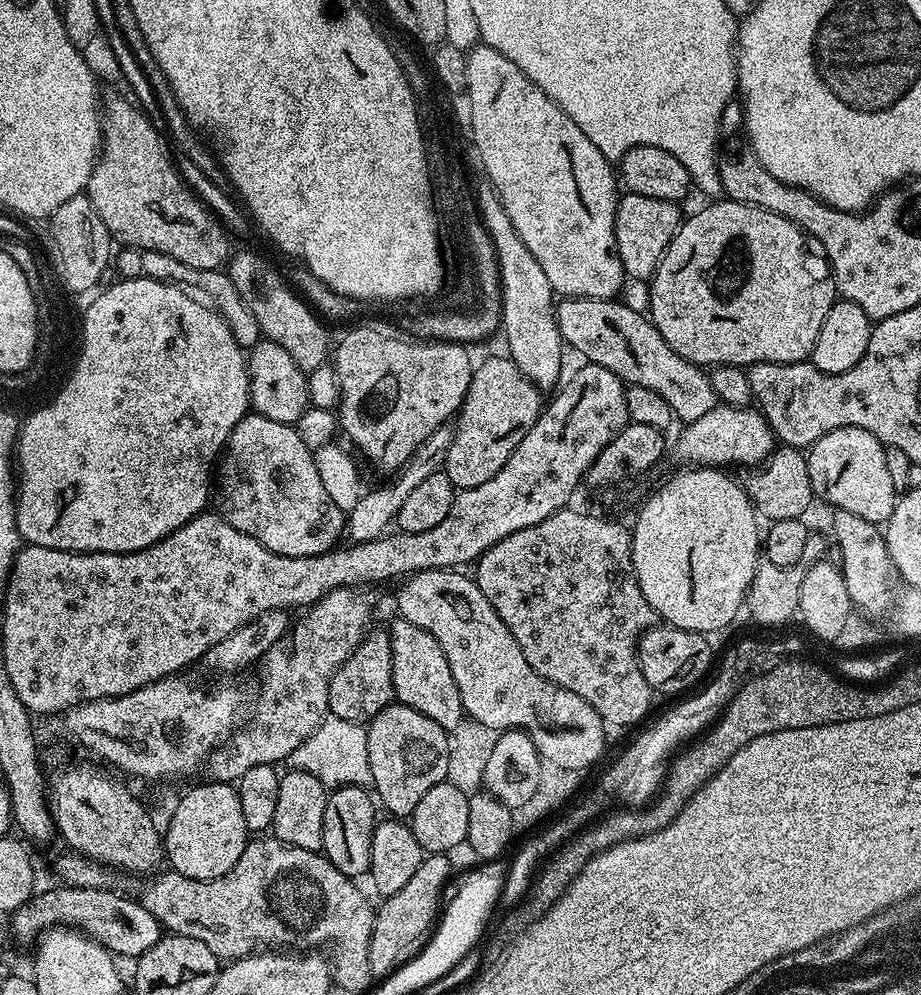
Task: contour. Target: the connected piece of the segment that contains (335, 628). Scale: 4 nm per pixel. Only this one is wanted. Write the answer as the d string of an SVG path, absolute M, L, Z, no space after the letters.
M360 586L339 588L311 605L304 614L297 624L295 621L291 625L288 648L279 642L259 659L261 684L256 717L248 725L237 727L226 746L217 746L208 755L206 768L212 771L213 781L239 782L250 766L276 766L279 760L287 761L289 754L324 721L329 715L330 678L369 631L372 596Z

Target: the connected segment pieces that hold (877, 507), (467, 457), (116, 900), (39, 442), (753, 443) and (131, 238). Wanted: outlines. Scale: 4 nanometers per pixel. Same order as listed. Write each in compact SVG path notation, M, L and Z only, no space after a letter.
M830 430L806 452L813 493L819 499L821 496L822 499L829 500L833 509L850 510L850 514L858 514L858 518L866 518L866 522L877 526L887 524L898 493L894 490L894 482L890 482L884 449L885 445L874 438L870 430Z
M507 355L492 356L473 367L472 381L458 413L460 425L455 425L442 469L455 488L482 486L482 482L490 482L506 466L506 458L514 454L518 442L538 422L542 411L539 395L536 385L528 381Z
M48 888L44 893L33 895L18 911L11 913L10 928L24 940L35 941L49 928L71 926L77 932L84 932L99 944L104 945L113 957L132 956L138 958L150 946L160 941L160 923L140 904L139 899L119 896L112 888Z
M146 275L129 280L120 278L117 281L117 284L110 285L105 292L97 291L91 297L93 300L84 312L84 337L80 340L80 357L76 360L76 369L61 386L60 393L49 404L30 413L19 425L14 445L14 464L18 469L18 491L15 493L14 503L16 528L20 531L24 544L67 552L137 552L154 546L209 507L208 487L211 484L213 487L214 484L214 465L225 451L234 426L238 426L242 417L249 415L252 396L248 357L234 334L230 334L230 326L226 326L220 313L203 299L195 300L192 297L195 295L179 284L167 284L165 280L155 280Z
M720 404L710 414L702 414L692 424L681 427L680 437L676 440L676 456L688 460L692 466L728 466L724 464L762 464L772 453L774 437L772 427L752 406L733 406Z
M112 96L102 104L100 151L86 189L98 218L106 222L113 241L128 248L170 254L198 270L223 269L230 259L229 233L180 179L157 125L128 100Z

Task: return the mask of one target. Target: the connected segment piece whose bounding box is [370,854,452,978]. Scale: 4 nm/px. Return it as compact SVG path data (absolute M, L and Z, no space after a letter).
M444 854L425 855L422 866L414 870L406 886L402 886L398 894L390 894L379 901L381 904L375 909L370 934L370 970L373 977L388 977L404 963L410 962L427 945L441 915L440 895L452 872L452 864L448 859Z

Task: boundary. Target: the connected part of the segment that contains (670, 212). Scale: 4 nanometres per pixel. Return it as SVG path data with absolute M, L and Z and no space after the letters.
M633 192L619 197L616 206L616 249L624 267L625 277L629 281L651 281L660 259L664 257L674 234L680 229L680 207L681 205L674 200L646 198Z

